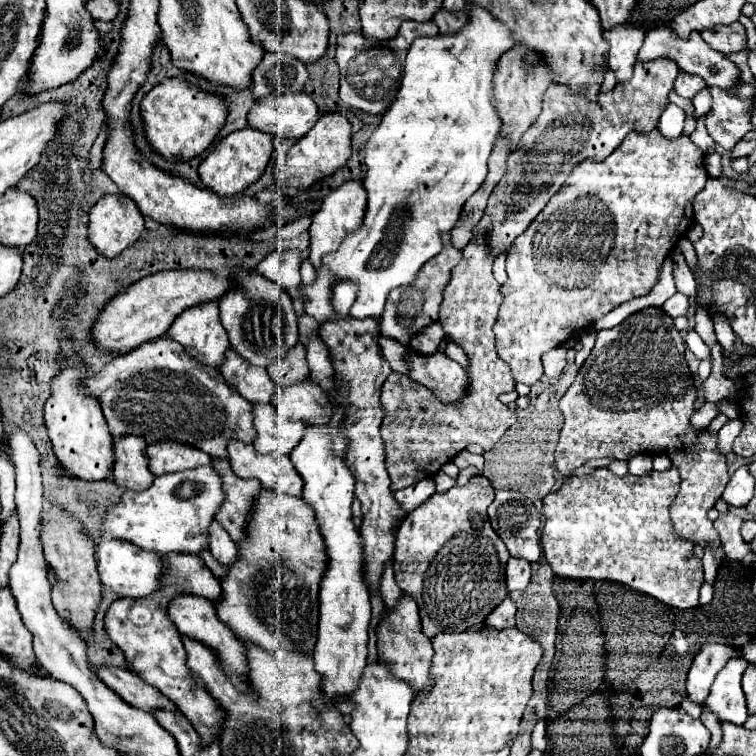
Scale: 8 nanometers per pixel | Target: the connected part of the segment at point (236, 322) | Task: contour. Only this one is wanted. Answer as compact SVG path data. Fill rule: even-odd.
M237 268L233 272L235 276L235 288L231 288L221 300L219 300L219 316L221 324L229 334L231 348L245 358L247 362L255 366L269 366L271 362L277 362L299 342L297 334L297 314L293 310L291 296L279 288L275 282L251 272Z

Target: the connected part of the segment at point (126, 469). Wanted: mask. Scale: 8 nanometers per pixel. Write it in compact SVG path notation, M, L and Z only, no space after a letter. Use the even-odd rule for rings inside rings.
M139 436L119 438L115 442L115 466L113 480L125 490L147 490L155 476L151 476L145 454L145 440Z

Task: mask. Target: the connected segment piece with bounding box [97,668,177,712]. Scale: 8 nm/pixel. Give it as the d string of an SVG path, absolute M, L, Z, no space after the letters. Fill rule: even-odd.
M99 668L97 670L99 678L103 682L107 682L107 686L111 690L115 690L115 694L119 694L119 698L123 698L127 704L153 712L153 710L175 710L175 704L169 702L159 690L155 690L153 686L147 686L135 672L125 670L125 668Z

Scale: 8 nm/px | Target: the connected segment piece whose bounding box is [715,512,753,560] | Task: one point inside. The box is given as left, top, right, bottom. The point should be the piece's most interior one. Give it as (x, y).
(736, 548)

